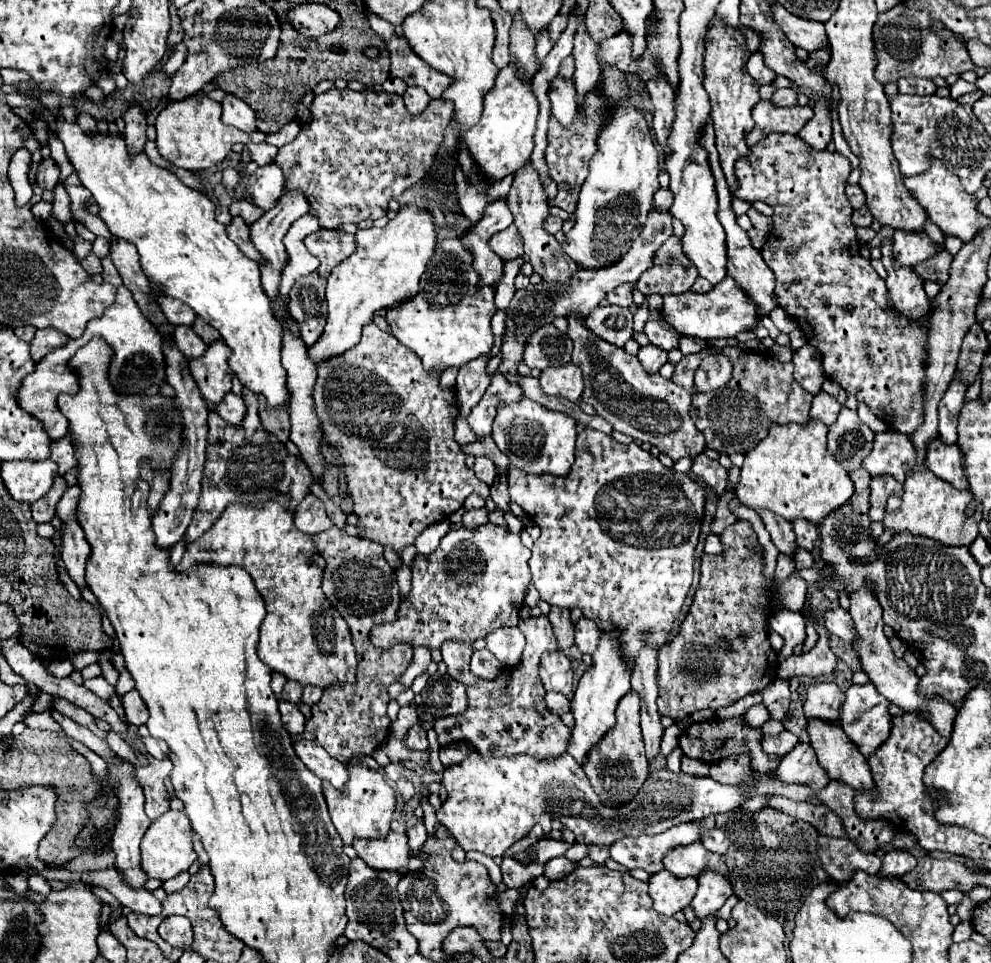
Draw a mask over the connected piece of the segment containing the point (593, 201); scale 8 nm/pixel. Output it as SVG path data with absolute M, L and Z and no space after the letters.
M604 66L602 72L602 92L614 108L612 116L598 134L598 150L590 160L590 174L580 188L576 224L562 242L562 248L570 260L586 270L612 266L630 250L634 238L638 238L642 226L646 224L648 212L654 204L652 196L660 188L658 150L652 142L644 116L630 104L624 72L614 66Z

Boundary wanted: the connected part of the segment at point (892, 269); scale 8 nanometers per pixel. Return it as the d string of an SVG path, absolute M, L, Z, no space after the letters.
M882 240L880 250L882 250L880 260L888 272L886 286L888 286L892 302L894 302L894 308L908 318L926 316L928 308L930 308L930 300L924 292L922 278L918 278L918 274L914 274L912 266L898 266L898 262L894 262L890 240Z

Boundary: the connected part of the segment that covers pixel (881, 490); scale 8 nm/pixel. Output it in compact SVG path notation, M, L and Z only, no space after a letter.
M872 478L870 490L872 490L872 496L870 496L870 504L872 504L870 506L870 518L876 522L876 520L884 518L888 496L892 492L900 492L902 486L898 482L894 482L894 478Z

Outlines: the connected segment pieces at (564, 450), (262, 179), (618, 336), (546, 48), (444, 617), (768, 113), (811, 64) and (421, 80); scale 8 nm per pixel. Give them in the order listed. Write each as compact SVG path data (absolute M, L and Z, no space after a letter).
M526 396L518 402L498 404L492 438L496 446L510 458L510 462L526 472L566 476L574 464L576 436L576 422L566 412L548 410Z
M268 164L258 168L246 186L246 194L252 198L252 204L260 210L270 210L284 194L284 174L276 164Z
M598 306L594 314L586 318L588 328L602 340L622 348L632 338L632 312L620 306Z
M544 30L542 34L538 34L538 40L536 40L536 56L538 56L538 60L542 60L550 50L552 50L552 46L554 46L554 42L552 42L552 38L548 36L548 32Z
M486 522L474 530L458 528L450 530L436 552L422 556L418 554L412 566L412 592L400 606L398 620L392 624L380 624L372 628L372 644L380 648L390 648L396 642L410 642L412 646L440 648L444 640L474 642L498 628L518 626L518 610L522 608L526 588L530 584L530 550L522 546L520 536L504 526Z
M758 102L752 110L756 126L746 136L748 146L754 146L770 132L790 132L798 134L802 126L812 118L812 106L774 106L772 102Z
M816 50L816 52L810 52L810 58L806 60L806 66L810 70L814 70L818 64L828 64L830 60L830 52L828 50Z
M368 12L366 14L370 20L372 30L382 36L382 40L388 44L388 52L390 52L390 74L404 80L408 86L420 86L424 88L430 98L440 98L442 92L452 84L452 78L434 70L432 66L428 66L424 60L420 60L408 46L406 38L398 38L394 34L394 26L386 20L382 20L380 16Z

